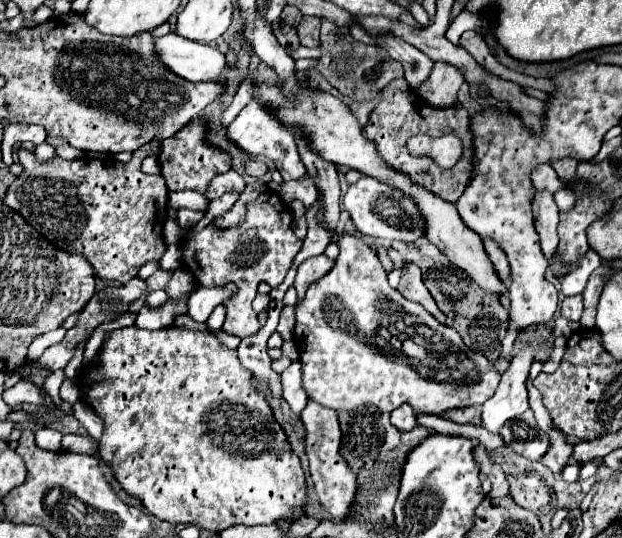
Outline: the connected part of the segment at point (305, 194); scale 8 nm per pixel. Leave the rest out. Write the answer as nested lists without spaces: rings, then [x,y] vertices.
[[[306,177],[304,181],[286,181],[282,185],[282,191],[280,191],[280,197],[284,201],[292,201],[292,199],[300,199],[306,207],[306,211],[314,205],[314,201],[318,199],[318,193],[314,189],[314,183],[310,177]]]

